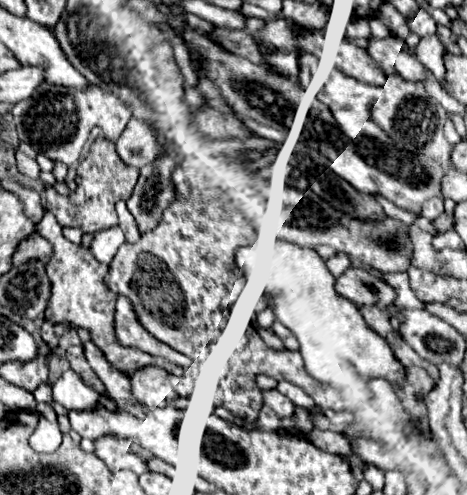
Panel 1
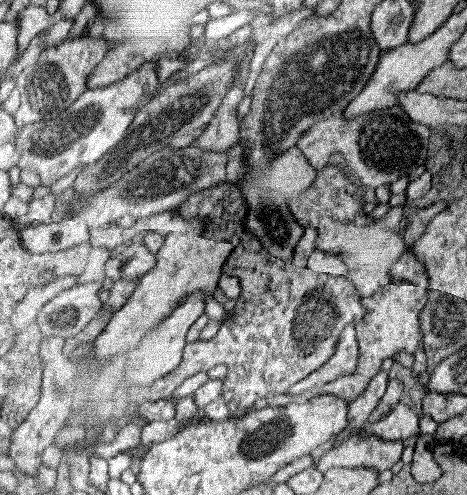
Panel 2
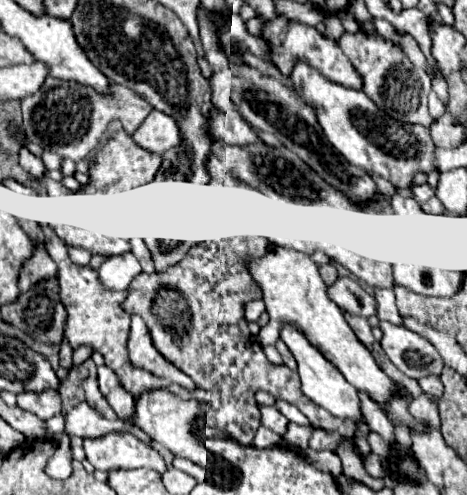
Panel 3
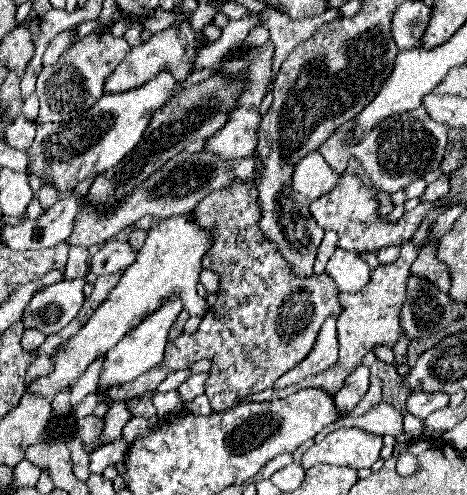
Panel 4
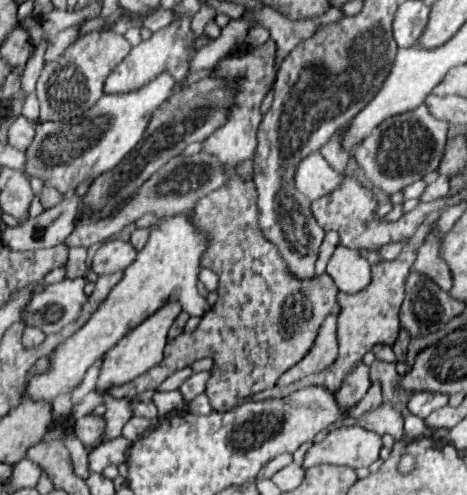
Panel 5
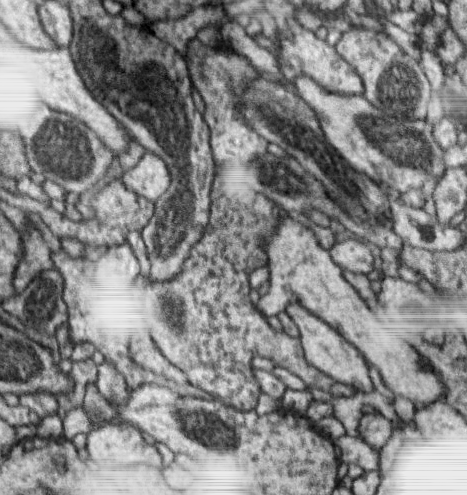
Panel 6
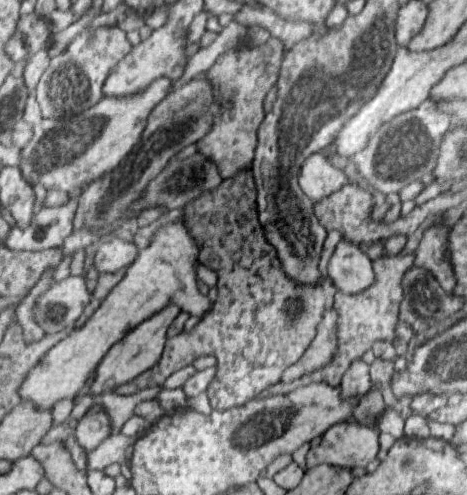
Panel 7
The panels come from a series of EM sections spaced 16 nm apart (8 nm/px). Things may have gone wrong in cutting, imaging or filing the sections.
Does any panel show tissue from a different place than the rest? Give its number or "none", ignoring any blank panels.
none

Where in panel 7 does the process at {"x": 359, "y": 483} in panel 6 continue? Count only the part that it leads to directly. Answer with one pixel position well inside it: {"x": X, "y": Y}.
{"x": 102, "y": 487}

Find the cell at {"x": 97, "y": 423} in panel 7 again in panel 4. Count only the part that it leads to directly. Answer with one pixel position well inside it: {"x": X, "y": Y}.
{"x": 89, "y": 429}

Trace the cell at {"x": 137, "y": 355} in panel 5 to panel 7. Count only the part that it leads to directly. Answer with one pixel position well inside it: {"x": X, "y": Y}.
{"x": 142, "y": 348}

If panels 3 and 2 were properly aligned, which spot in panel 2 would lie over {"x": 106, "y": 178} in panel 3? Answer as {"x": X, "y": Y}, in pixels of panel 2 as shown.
{"x": 344, "y": 212}

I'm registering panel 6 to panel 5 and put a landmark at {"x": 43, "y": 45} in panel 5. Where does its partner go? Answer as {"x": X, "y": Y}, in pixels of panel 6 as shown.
{"x": 423, "y": 45}

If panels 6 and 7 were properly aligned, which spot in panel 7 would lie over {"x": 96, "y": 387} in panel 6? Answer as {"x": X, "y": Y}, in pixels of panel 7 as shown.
{"x": 370, "y": 387}

